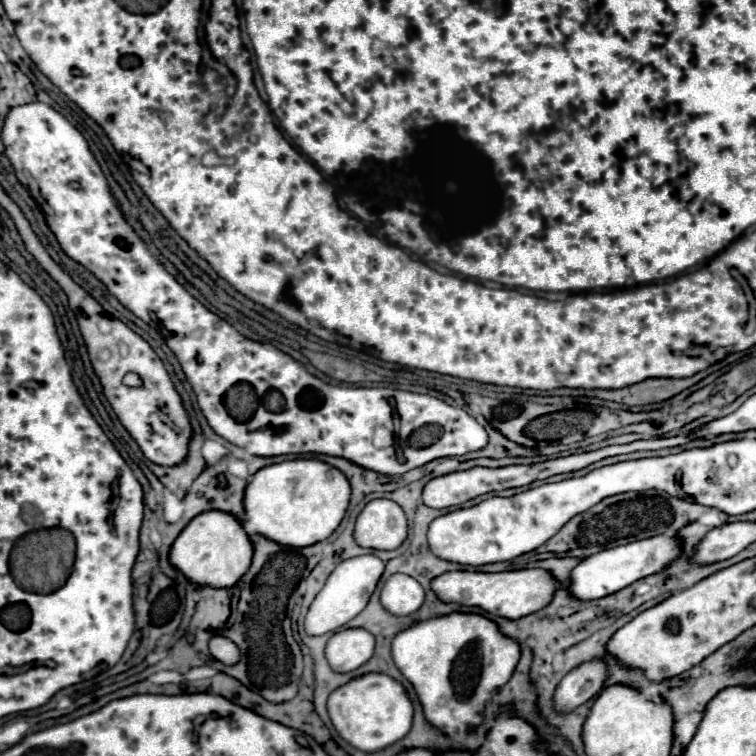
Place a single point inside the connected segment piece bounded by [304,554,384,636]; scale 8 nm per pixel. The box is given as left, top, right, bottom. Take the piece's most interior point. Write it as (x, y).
(345, 594)

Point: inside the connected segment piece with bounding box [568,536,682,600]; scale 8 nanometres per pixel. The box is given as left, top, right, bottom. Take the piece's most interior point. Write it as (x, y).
(604, 573)

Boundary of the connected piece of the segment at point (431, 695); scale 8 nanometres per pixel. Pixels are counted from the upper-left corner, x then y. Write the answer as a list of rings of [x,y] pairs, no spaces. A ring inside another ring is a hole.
[[[454,612],[442,618],[420,622],[398,634],[398,638],[394,638],[392,658],[404,678],[414,686],[414,692],[424,710],[424,720],[442,734],[450,734],[460,732],[462,728],[474,730],[482,722],[486,706],[494,698],[496,690],[502,688],[514,672],[520,660],[520,646],[512,638],[502,638],[502,634],[498,634],[498,626],[492,620],[480,614]]]

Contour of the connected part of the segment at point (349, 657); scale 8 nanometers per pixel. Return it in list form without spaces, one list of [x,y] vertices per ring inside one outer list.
[[[340,630],[326,644],[326,660],[334,672],[352,672],[374,654],[374,636],[368,630]]]

